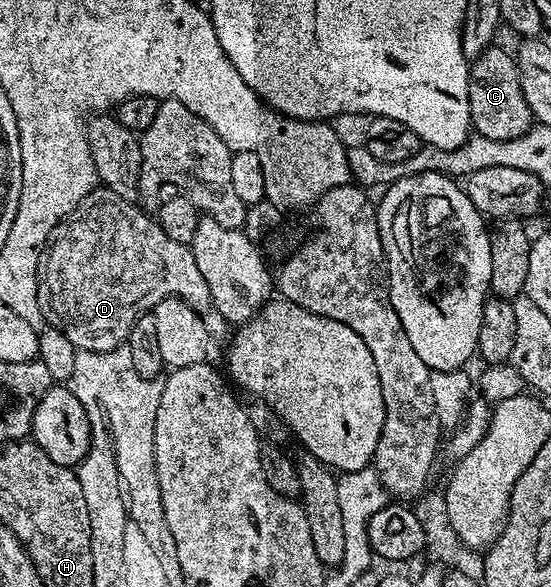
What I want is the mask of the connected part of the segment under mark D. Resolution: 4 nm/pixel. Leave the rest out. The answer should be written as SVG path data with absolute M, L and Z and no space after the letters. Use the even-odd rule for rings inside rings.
M98 186L80 200L66 219L60 220L59 226L54 228L37 255L38 308L45 323L51 328L62 330L77 351L112 351L127 341L138 317L155 311L158 302L172 296L184 300L199 314L211 341L227 341L232 326L214 306L206 278L199 271L191 247L167 237L155 217L150 218L134 205L132 200L122 198L109 188Z

